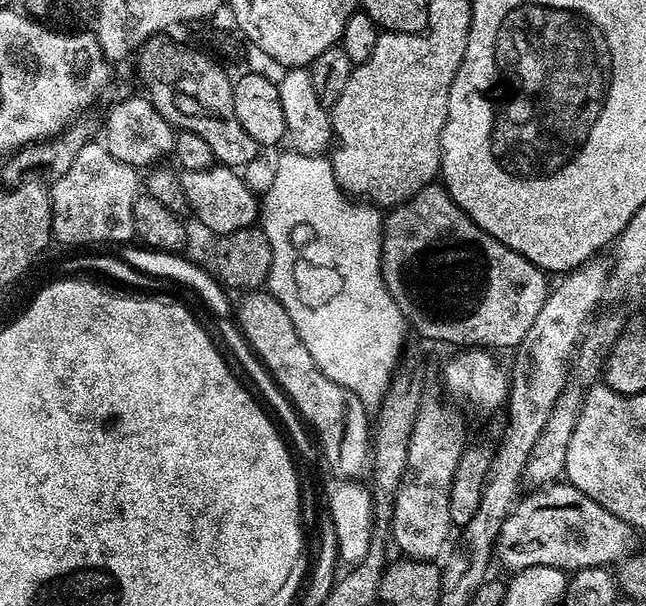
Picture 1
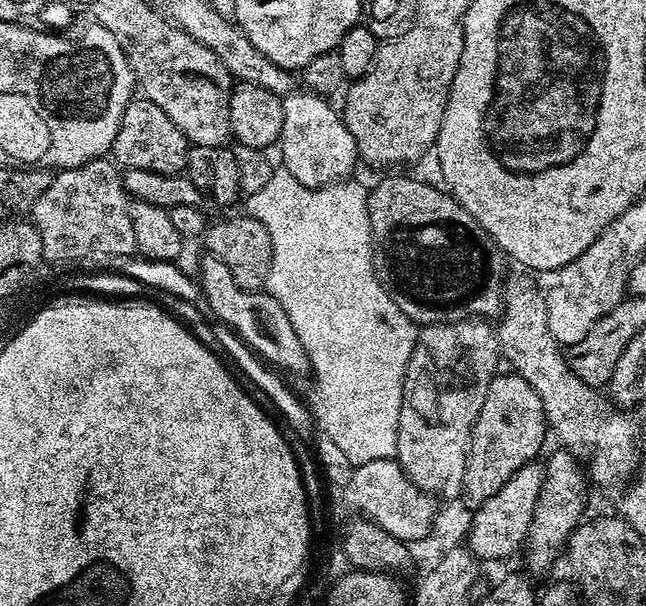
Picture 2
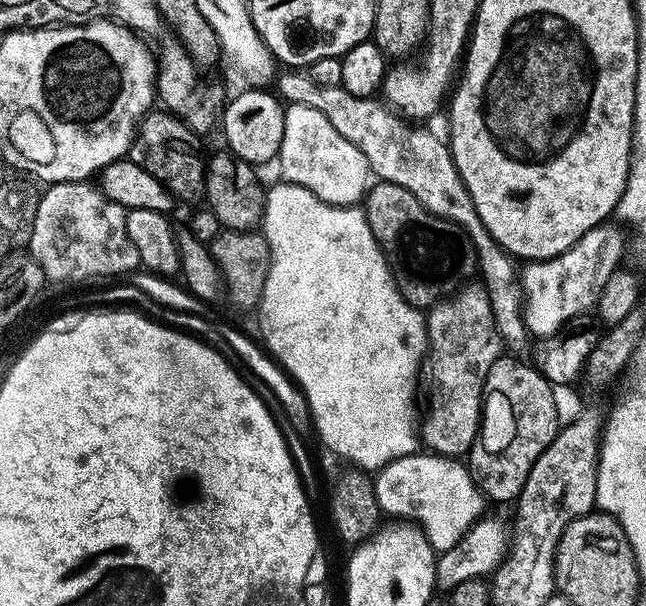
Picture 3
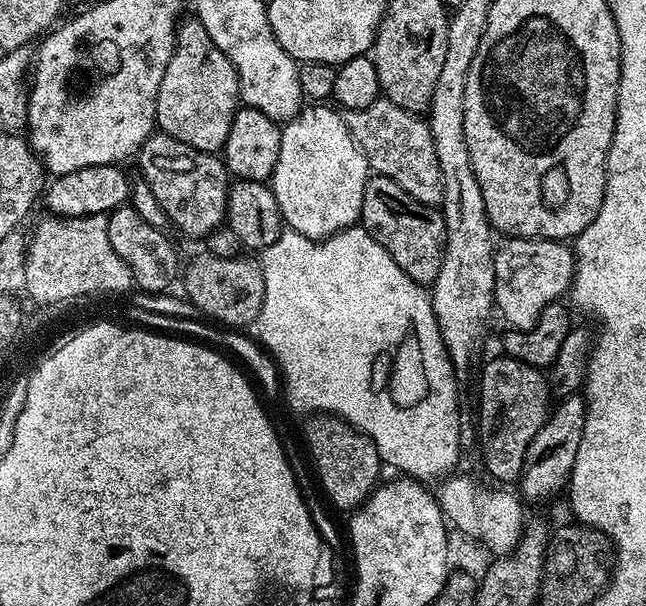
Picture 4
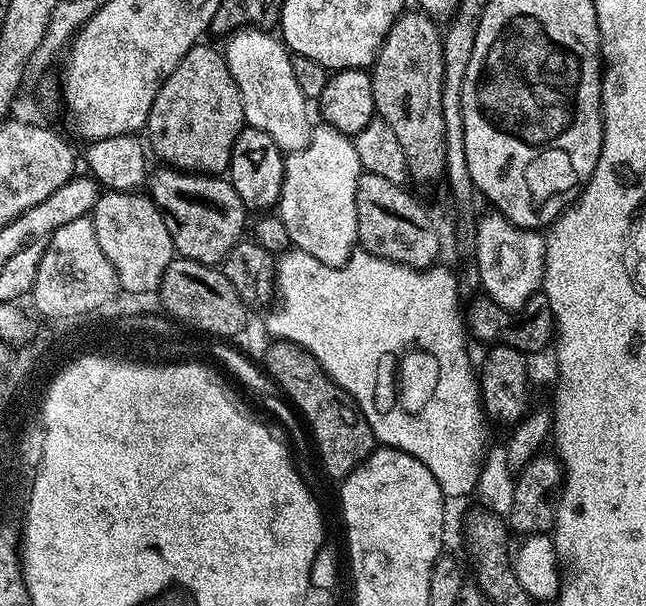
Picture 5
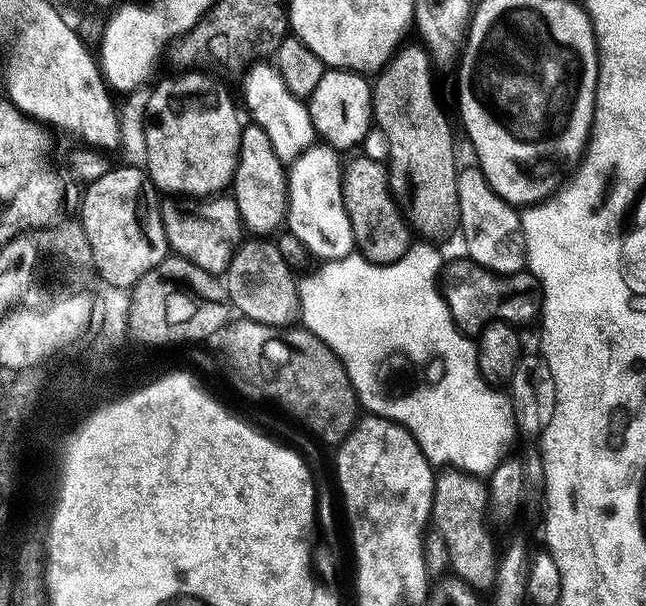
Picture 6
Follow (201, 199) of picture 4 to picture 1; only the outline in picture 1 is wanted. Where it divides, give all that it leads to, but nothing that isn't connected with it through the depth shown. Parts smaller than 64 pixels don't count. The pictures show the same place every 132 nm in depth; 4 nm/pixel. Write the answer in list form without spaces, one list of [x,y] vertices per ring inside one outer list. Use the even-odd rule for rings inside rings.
[[[144,94],[118,101],[109,110],[108,117],[102,120],[104,147],[110,150],[110,154],[114,154],[114,158],[118,158],[118,162],[126,162],[137,170],[148,170],[167,161],[164,159],[167,156],[169,159],[176,151],[176,133],[177,129],[166,118],[162,118],[162,114]]]

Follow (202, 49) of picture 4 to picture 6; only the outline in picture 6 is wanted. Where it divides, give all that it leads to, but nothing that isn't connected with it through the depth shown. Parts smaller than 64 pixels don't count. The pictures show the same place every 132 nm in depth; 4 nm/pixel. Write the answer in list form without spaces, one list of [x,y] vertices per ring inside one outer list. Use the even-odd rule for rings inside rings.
[[[184,70],[168,76],[151,89],[145,122],[146,171],[161,193],[176,198],[211,198],[223,193],[236,179],[242,119],[232,105],[232,96],[204,70]]]

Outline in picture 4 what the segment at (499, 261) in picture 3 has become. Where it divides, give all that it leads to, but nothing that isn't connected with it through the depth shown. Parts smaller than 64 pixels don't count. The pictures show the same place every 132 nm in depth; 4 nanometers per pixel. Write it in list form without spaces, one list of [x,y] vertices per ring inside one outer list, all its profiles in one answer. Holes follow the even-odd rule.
[[[383,98],[370,102],[370,106],[362,110],[345,111],[343,117],[354,142],[362,150],[369,169],[375,175],[398,182],[410,198],[418,198],[418,202],[423,204],[436,206],[443,201],[442,172],[427,119],[415,112],[402,110],[402,106],[394,106],[394,102]]]

